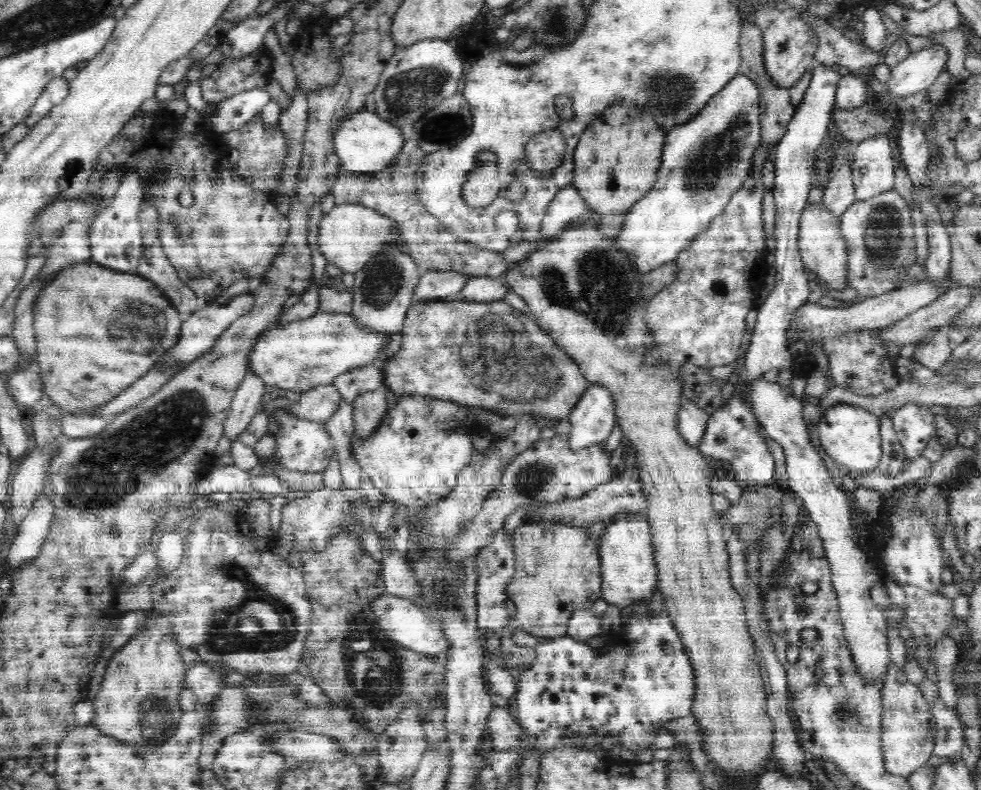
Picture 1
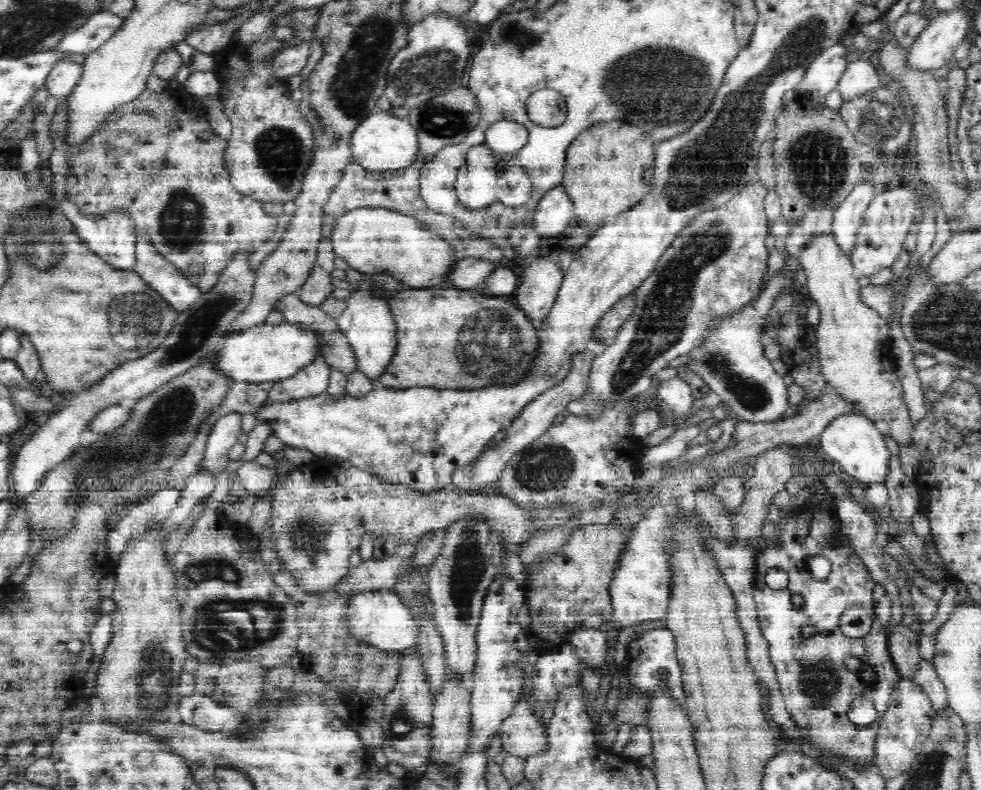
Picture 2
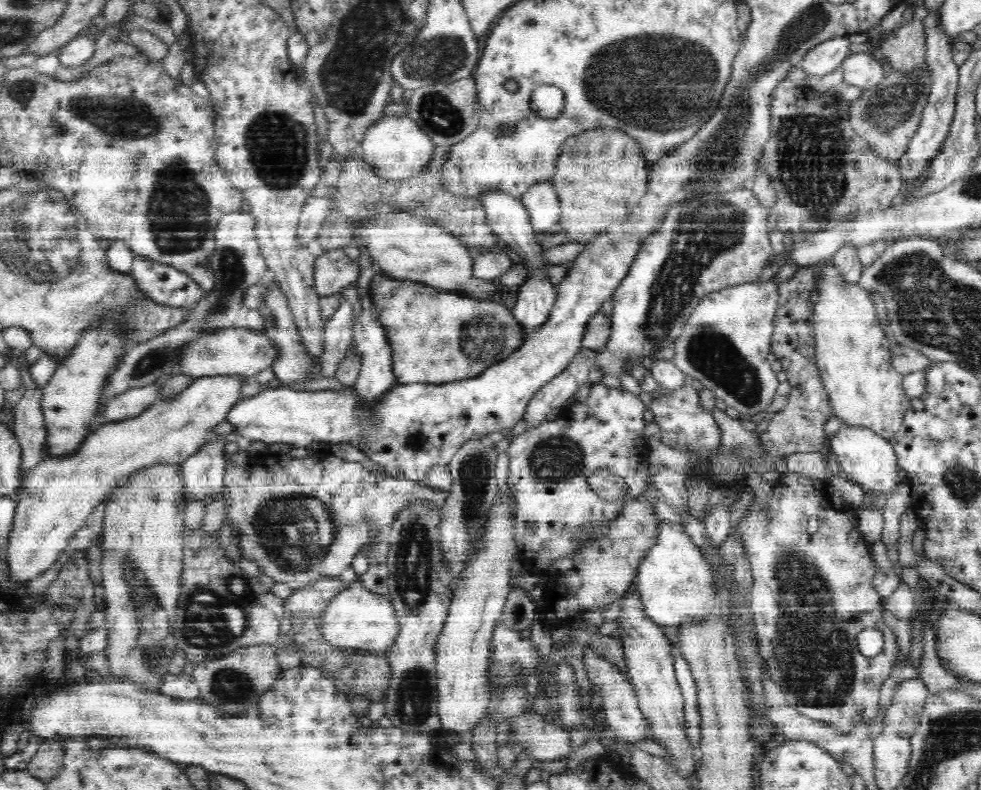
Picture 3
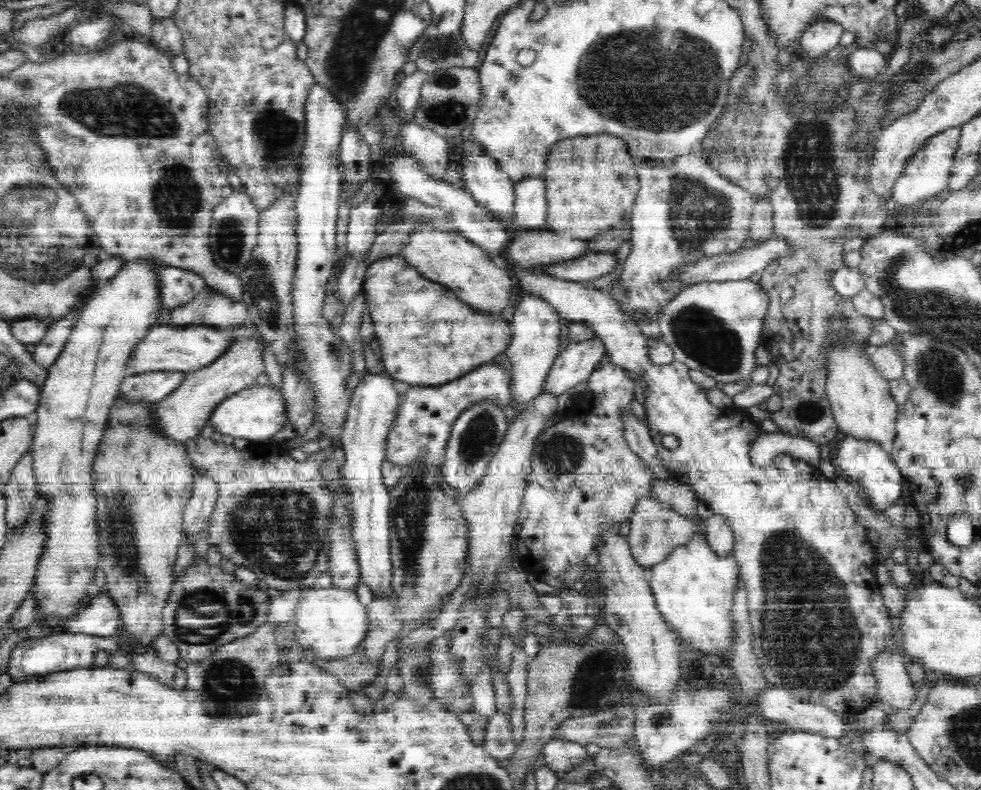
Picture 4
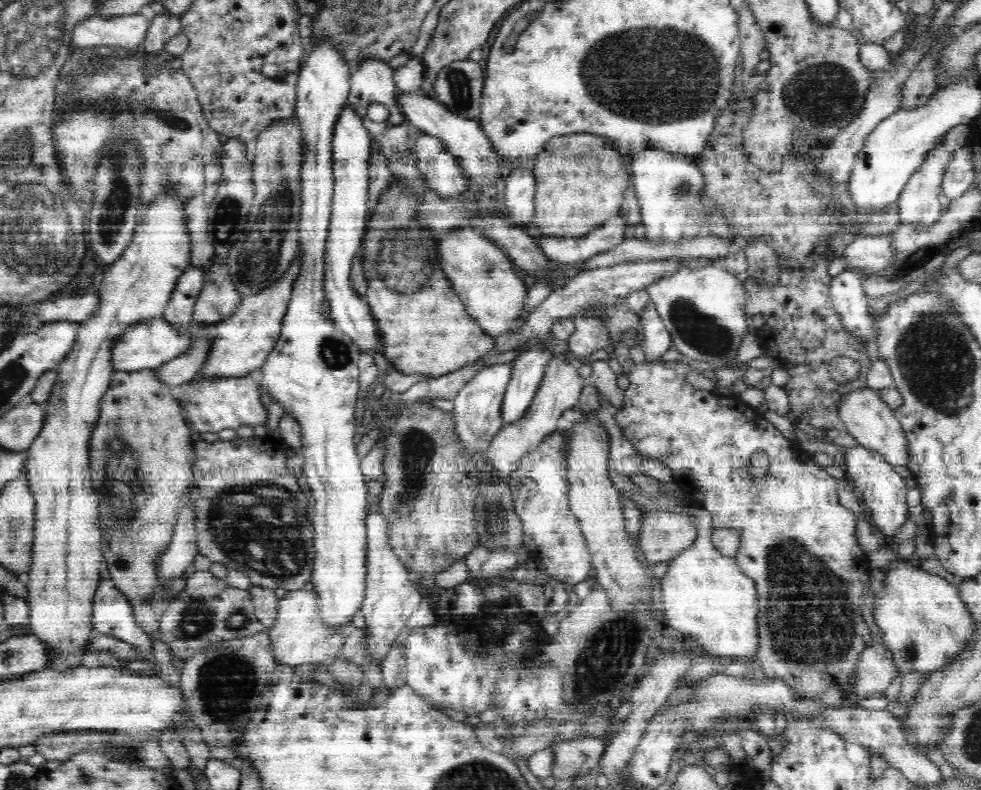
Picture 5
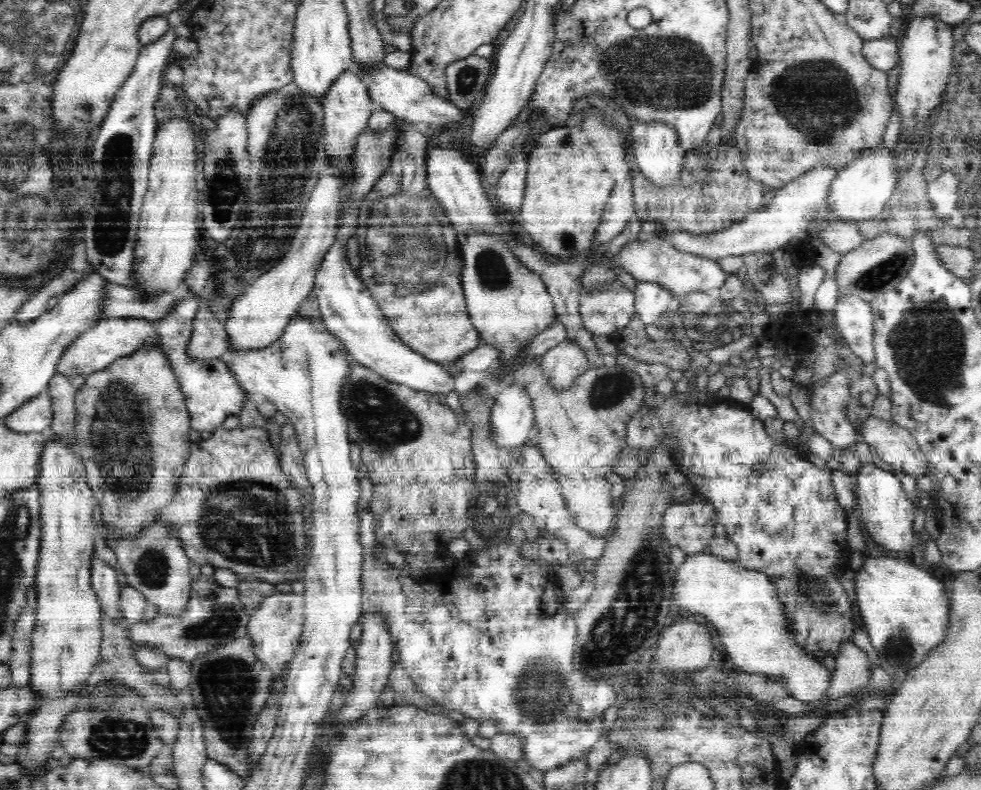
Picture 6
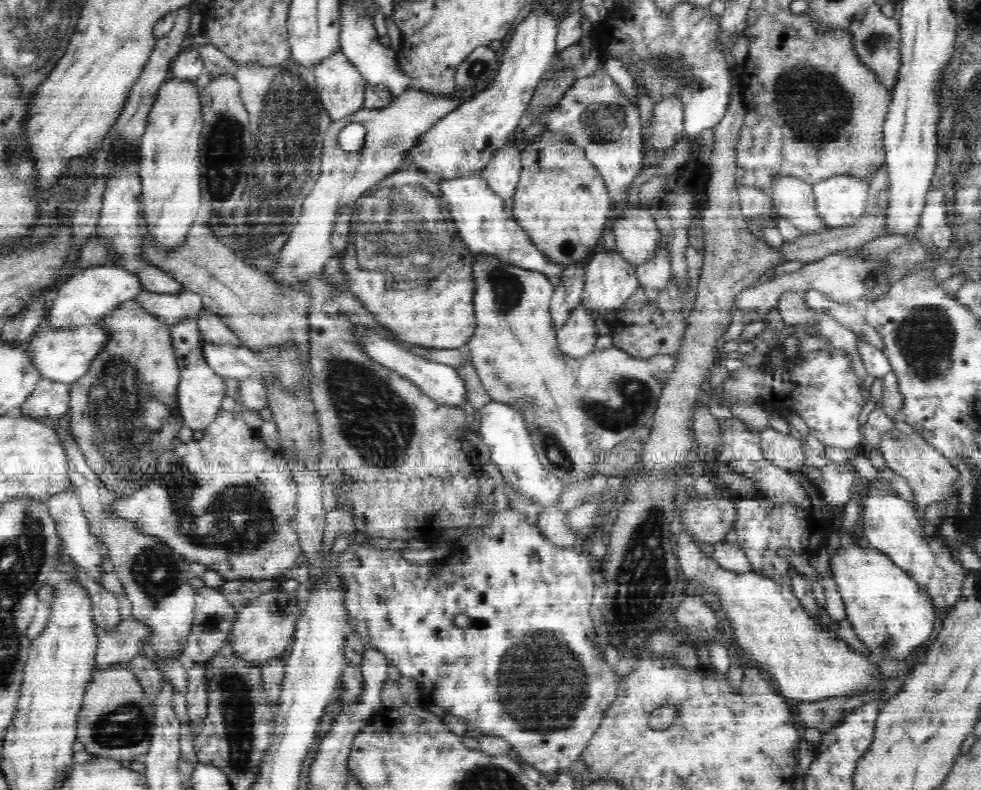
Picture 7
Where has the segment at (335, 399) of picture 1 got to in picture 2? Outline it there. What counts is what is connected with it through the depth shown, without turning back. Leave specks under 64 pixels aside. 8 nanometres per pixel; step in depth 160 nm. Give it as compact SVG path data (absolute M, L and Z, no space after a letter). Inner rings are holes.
M314 355L313 359L298 370L292 378L282 378L274 382L268 392L268 399L303 398L304 395L322 394L330 384L330 367L322 355Z

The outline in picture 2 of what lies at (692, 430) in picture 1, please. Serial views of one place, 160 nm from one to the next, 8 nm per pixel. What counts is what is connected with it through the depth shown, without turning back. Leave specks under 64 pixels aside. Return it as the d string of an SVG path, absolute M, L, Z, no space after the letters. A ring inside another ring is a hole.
M677 376L658 386L657 397L666 402L676 416L691 417L696 411L692 389Z

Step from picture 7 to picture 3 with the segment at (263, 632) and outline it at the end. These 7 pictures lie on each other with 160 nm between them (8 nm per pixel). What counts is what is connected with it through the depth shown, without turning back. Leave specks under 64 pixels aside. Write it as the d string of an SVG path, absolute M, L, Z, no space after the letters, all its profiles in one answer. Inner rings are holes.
M359 581L339 592L321 612L321 634L330 646L385 654L396 642L399 624L389 596L374 594Z

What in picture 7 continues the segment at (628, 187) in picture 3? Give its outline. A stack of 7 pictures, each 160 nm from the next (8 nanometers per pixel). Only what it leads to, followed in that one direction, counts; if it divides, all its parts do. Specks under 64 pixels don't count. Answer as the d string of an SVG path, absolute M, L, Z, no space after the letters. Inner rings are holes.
M540 133L521 151L522 170L515 190L513 216L528 233L536 248L552 265L574 266L587 260L588 254L602 241L603 232L613 216L609 190L598 169L586 160L586 153L558 133Z

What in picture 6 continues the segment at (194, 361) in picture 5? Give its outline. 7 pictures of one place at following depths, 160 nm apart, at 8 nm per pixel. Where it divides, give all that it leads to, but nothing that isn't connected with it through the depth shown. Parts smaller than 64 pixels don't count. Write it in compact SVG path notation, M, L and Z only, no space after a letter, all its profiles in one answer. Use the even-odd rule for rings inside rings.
M208 307L198 308L193 322L193 333L189 342L192 357L200 359L223 358L232 346L232 339L223 320Z

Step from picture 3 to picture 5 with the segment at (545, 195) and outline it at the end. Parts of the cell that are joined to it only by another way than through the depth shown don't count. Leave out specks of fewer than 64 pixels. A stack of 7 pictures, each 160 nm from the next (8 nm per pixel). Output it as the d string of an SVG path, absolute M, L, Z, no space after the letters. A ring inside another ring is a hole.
M512 169L504 178L504 201L508 210L508 218L514 226L531 225L534 215L534 173L528 169Z

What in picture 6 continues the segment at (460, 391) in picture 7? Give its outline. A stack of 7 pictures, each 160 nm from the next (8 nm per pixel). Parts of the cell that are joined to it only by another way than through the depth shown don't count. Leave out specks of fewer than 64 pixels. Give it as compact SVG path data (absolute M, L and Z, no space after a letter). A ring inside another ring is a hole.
M361 202L344 206L344 218L340 222L336 241L326 253L325 261L318 269L312 292L316 295L322 311L323 325L332 335L338 337L354 362L377 372L388 380L416 388L424 393L446 396L455 392L454 380L440 362L434 362L403 343L392 330L386 317L380 312L372 293L363 285L360 277L352 270L346 254L348 238L355 236Z

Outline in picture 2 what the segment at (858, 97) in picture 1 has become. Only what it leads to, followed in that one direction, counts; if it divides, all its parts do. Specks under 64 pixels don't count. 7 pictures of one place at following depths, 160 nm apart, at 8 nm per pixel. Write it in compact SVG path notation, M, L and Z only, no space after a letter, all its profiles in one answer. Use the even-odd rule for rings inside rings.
M865 57L848 64L837 89L844 101L876 88L880 82L878 70Z

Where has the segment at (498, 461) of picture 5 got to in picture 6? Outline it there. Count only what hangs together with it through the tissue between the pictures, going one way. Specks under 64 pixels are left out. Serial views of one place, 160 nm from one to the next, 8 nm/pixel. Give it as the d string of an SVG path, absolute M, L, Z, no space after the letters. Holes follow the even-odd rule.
M566 338L554 348L548 349L541 358L544 373L550 375L554 387L567 387L576 375L589 366L588 353L580 343Z

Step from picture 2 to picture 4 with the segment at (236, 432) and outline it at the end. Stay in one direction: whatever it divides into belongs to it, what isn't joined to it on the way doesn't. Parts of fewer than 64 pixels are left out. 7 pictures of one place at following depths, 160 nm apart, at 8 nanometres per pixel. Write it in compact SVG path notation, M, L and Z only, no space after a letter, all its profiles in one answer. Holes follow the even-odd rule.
M196 470L192 497L186 502L183 512L184 532L190 538L196 540L198 532L208 525L210 514L212 514L218 498L219 491L216 483L212 481L212 478Z

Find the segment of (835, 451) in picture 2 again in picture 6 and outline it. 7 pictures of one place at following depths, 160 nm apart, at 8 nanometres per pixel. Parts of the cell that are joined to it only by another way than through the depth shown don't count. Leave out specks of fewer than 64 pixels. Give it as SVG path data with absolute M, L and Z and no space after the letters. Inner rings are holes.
M876 461L864 464L858 470L854 480L856 482L855 496L858 506L860 506L862 524L870 537L879 545L886 546L888 550L906 550L908 552L912 546L918 545L920 539L913 530L914 510L916 509L894 472Z

